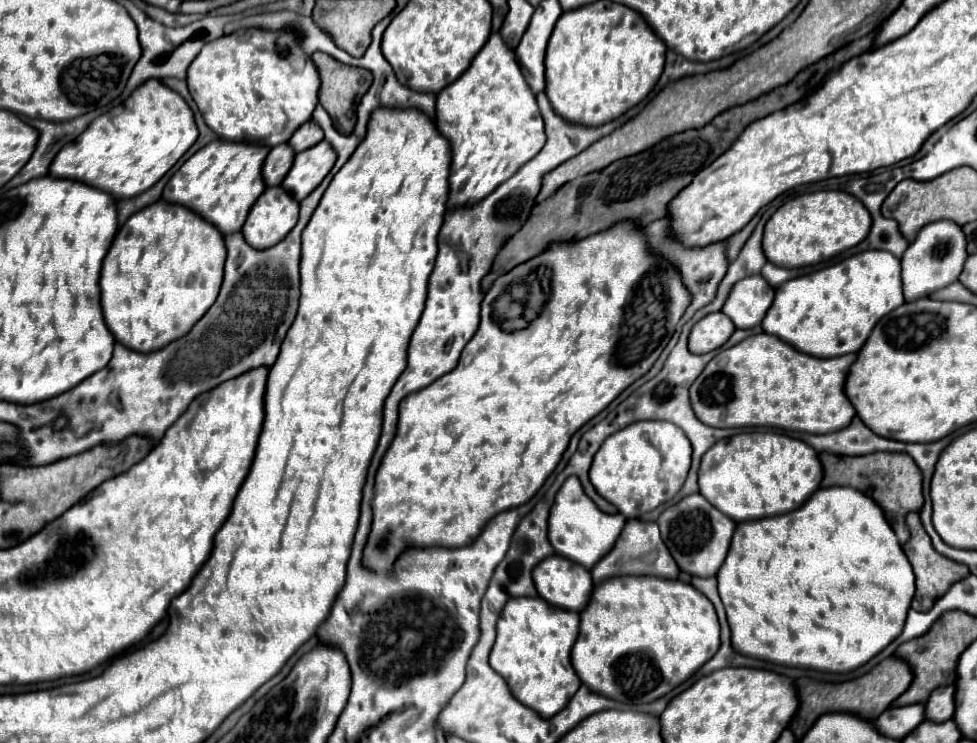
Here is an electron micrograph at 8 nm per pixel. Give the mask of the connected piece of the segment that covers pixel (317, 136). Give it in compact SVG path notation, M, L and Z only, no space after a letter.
M308 120L306 124L302 124L302 126L294 132L294 136L290 138L290 146L292 146L296 152L302 152L302 150L306 150L306 148L316 146L322 138L324 138L322 128L320 128L314 120Z

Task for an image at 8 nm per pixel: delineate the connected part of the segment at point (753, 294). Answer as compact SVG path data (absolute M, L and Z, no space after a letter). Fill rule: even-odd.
M746 276L738 280L722 306L722 312L734 322L736 328L754 328L772 306L774 288L760 276Z

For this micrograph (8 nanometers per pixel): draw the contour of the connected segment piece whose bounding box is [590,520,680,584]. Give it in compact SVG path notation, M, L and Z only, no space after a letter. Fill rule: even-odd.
M628 520L622 536L618 538L616 546L590 570L594 584L600 584L606 578L612 576L626 576L626 574L648 574L648 576L660 576L660 578L678 578L678 564L674 564L674 558L670 556L670 550L666 544L662 544L660 530L656 522L640 522L640 520Z

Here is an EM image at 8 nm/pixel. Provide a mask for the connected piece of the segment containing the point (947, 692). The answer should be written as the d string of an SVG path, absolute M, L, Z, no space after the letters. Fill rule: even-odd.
M940 686L930 694L930 700L926 702L926 718L934 722L946 722L954 716L956 704L954 704L956 686Z

